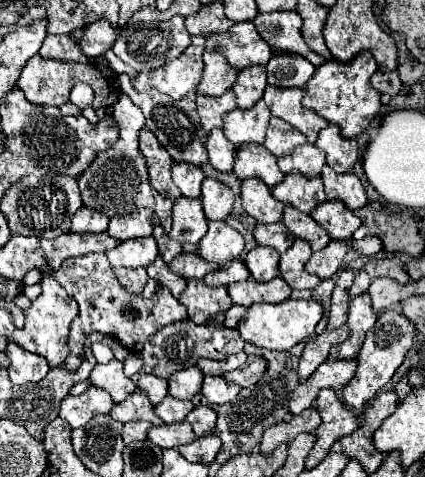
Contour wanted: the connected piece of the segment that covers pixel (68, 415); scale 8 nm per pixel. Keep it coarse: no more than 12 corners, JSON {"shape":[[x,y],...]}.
{"shape":[[101,388],[67,396],[59,416],[83,428],[95,414],[109,414],[115,402]]}

